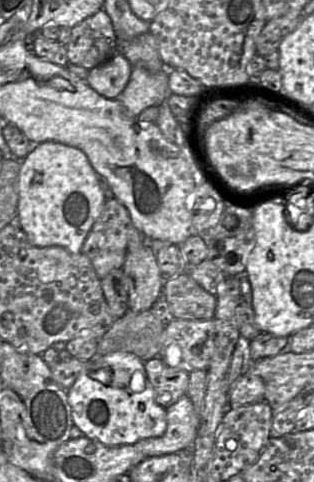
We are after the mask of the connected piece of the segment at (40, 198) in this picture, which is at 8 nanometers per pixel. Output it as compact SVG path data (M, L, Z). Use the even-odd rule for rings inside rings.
M53 141L35 144L20 163L18 177L17 215L29 243L36 247L61 246L70 253L80 253L106 200L98 175L76 147Z

